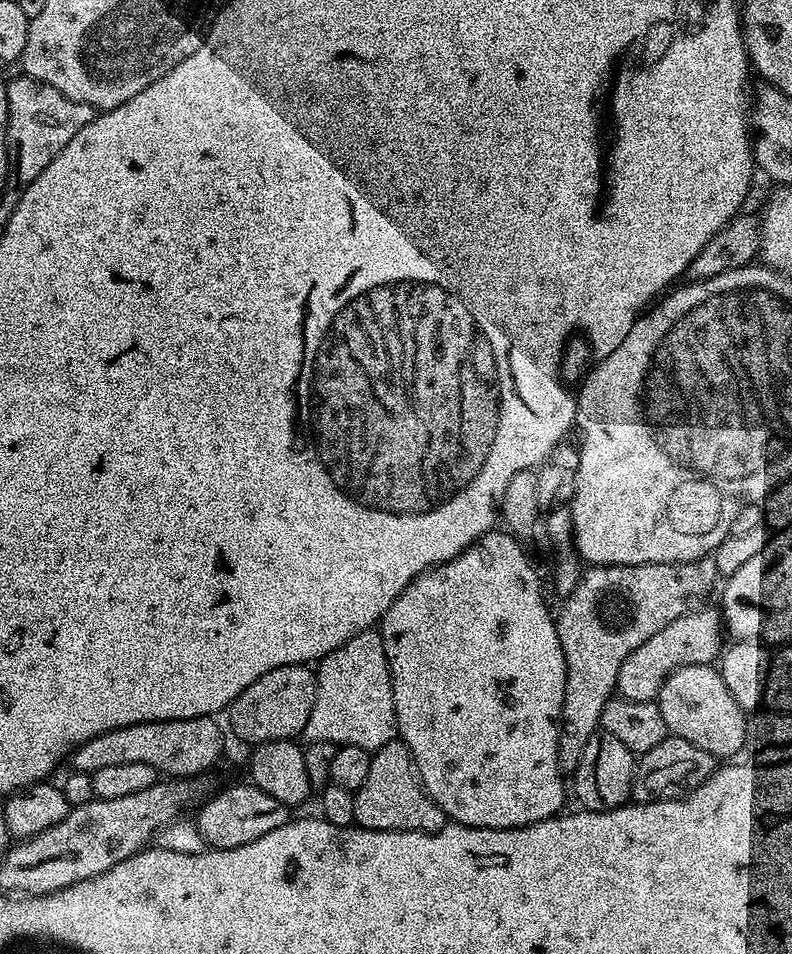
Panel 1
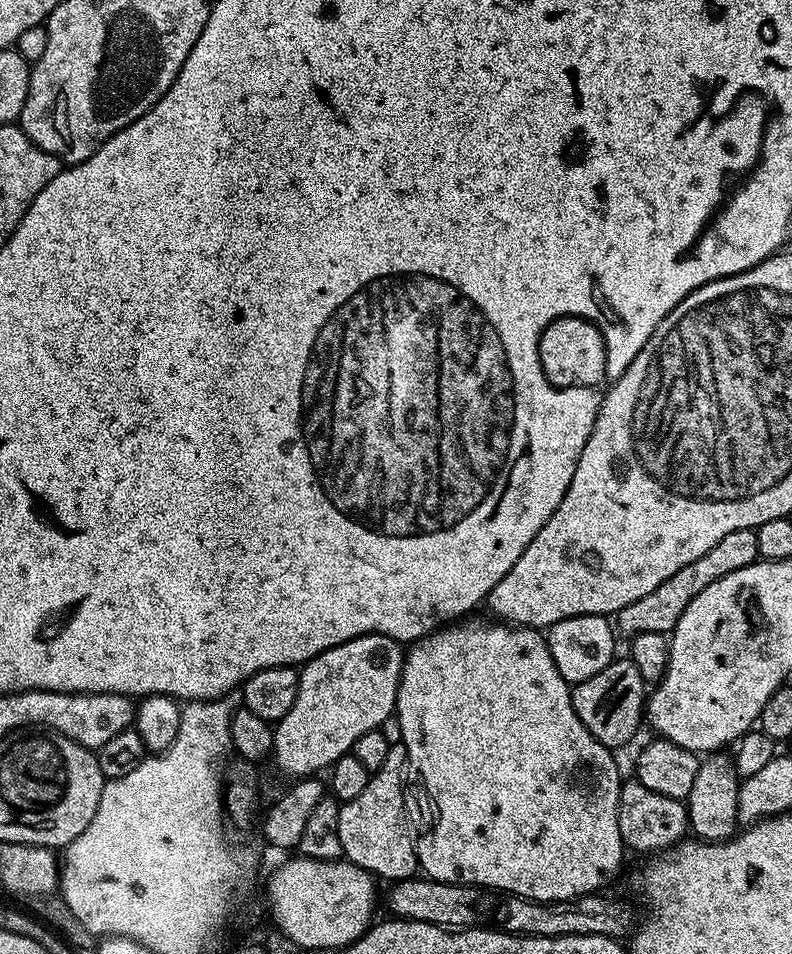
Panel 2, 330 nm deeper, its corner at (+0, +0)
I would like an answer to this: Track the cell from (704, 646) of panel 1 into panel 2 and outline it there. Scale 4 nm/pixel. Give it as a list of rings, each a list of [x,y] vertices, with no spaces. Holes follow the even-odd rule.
[[[615,658],[604,670],[572,688],[574,714],[582,718],[582,726],[608,748],[619,750],[636,736],[640,720],[646,716],[646,681],[638,674],[638,666],[630,658]]]

